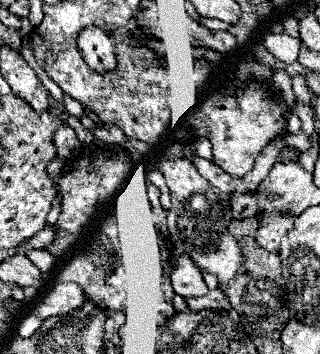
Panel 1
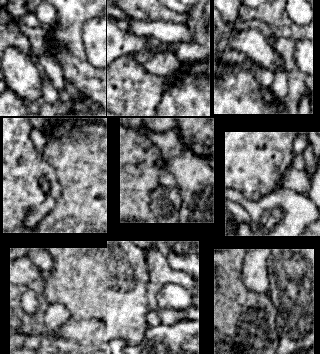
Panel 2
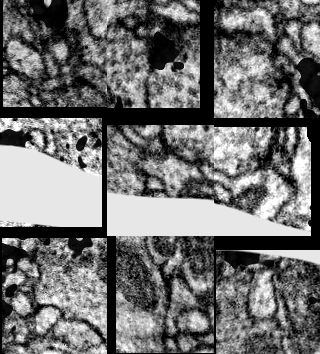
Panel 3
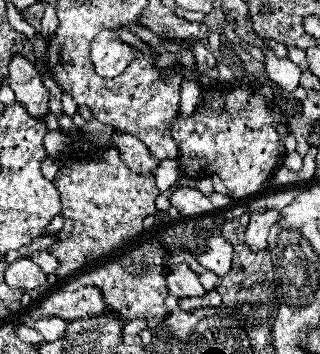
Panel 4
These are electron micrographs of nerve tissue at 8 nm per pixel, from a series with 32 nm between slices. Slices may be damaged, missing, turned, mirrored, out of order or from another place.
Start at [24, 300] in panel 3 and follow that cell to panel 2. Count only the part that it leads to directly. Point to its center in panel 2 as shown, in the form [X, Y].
[30, 304]

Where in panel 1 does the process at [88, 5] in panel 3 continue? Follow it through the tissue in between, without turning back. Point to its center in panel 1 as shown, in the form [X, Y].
[96, 48]

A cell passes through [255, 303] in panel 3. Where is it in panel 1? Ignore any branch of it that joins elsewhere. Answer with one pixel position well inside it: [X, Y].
[273, 227]

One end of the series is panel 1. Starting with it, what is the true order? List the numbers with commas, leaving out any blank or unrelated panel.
1, 4, 2, 3

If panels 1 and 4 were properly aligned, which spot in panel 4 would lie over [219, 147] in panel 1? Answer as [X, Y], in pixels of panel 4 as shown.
[228, 177]

